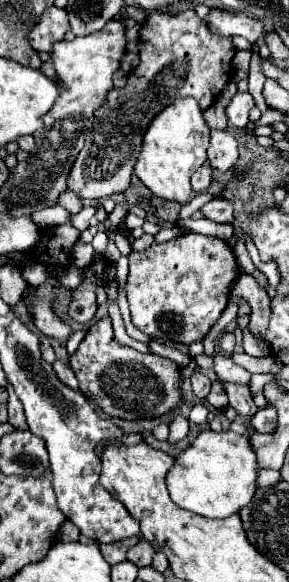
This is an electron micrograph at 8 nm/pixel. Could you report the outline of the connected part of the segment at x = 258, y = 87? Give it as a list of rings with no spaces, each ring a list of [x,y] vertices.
[[[257,44],[252,46],[252,58],[250,61],[250,69],[248,75],[248,92],[254,98],[256,107],[263,113],[269,109],[266,101],[264,100],[262,90],[266,80],[265,75],[261,70],[261,60],[259,56],[259,47]]]

